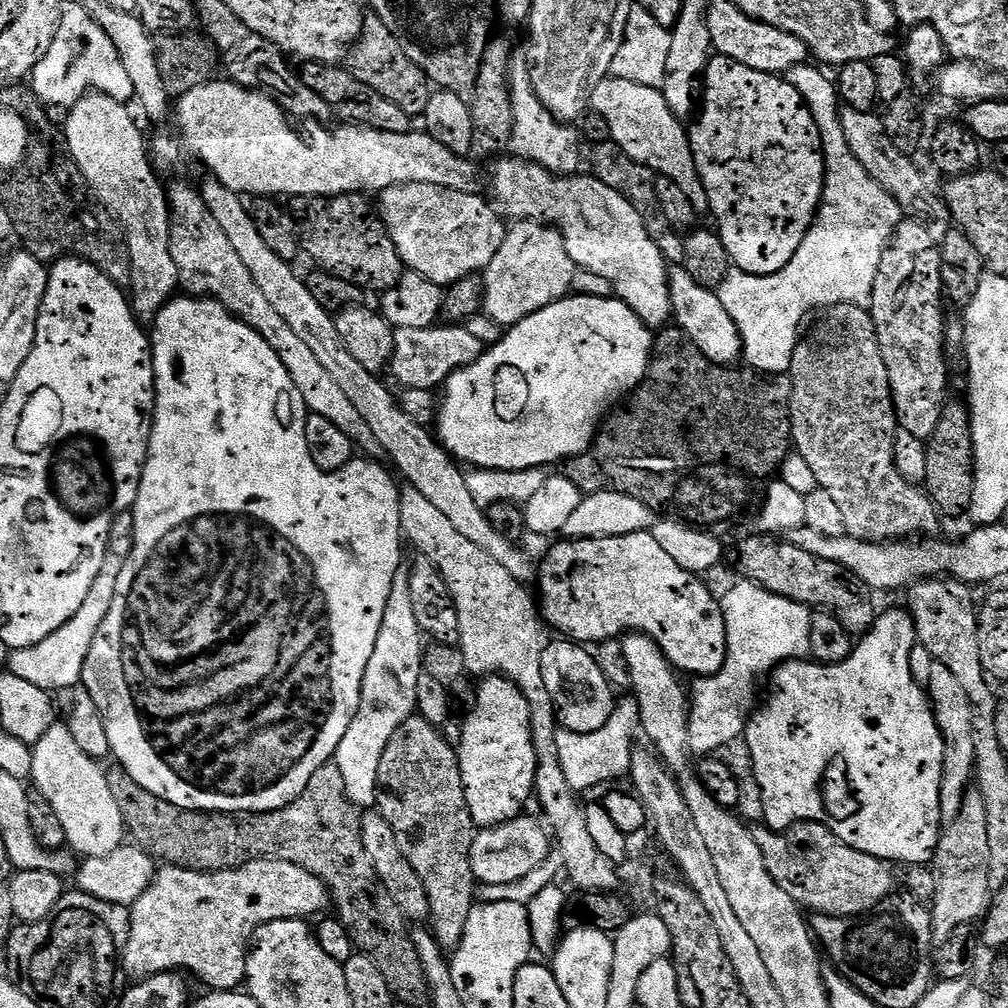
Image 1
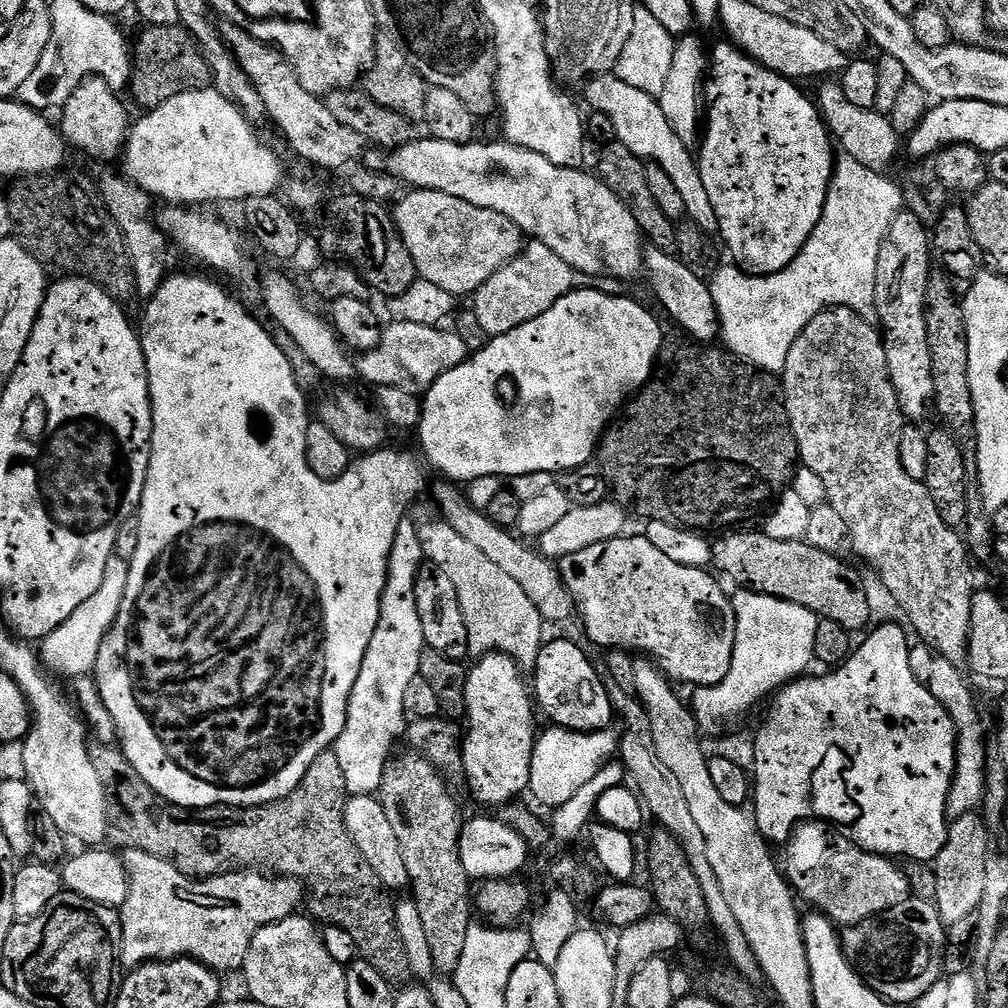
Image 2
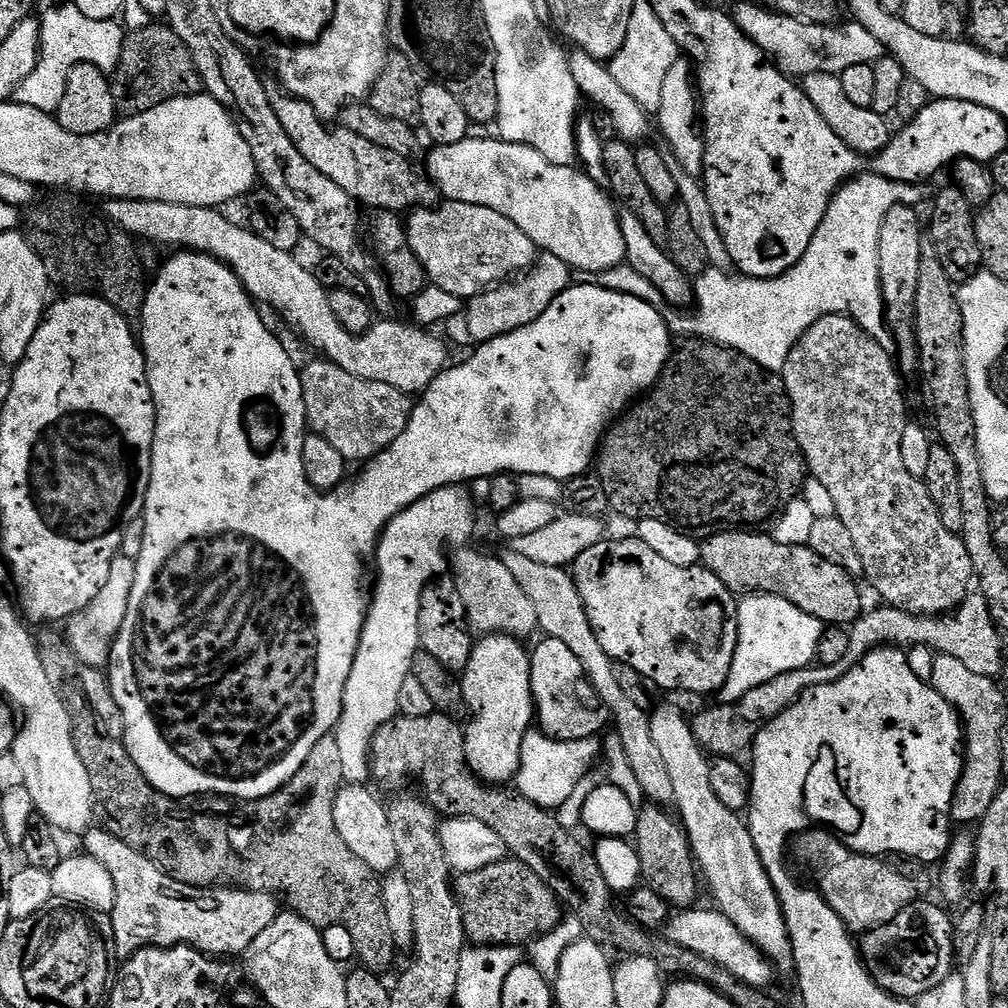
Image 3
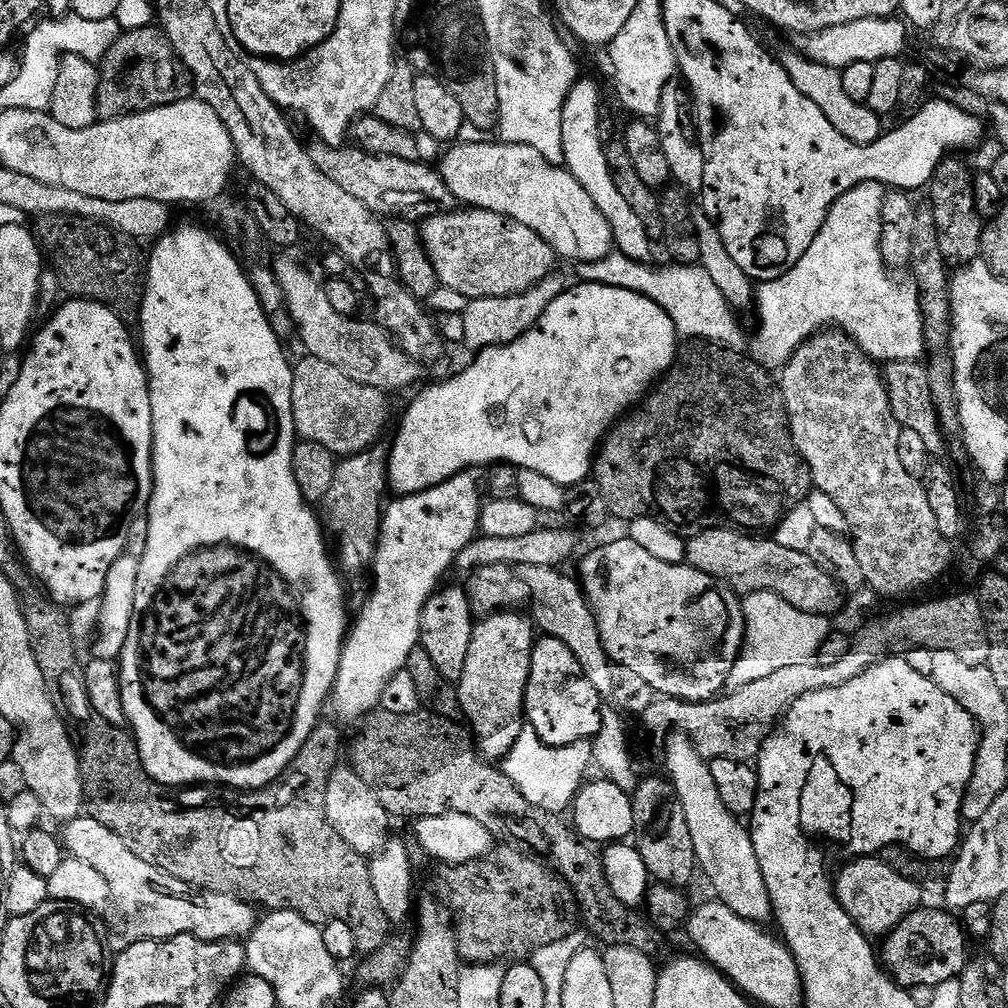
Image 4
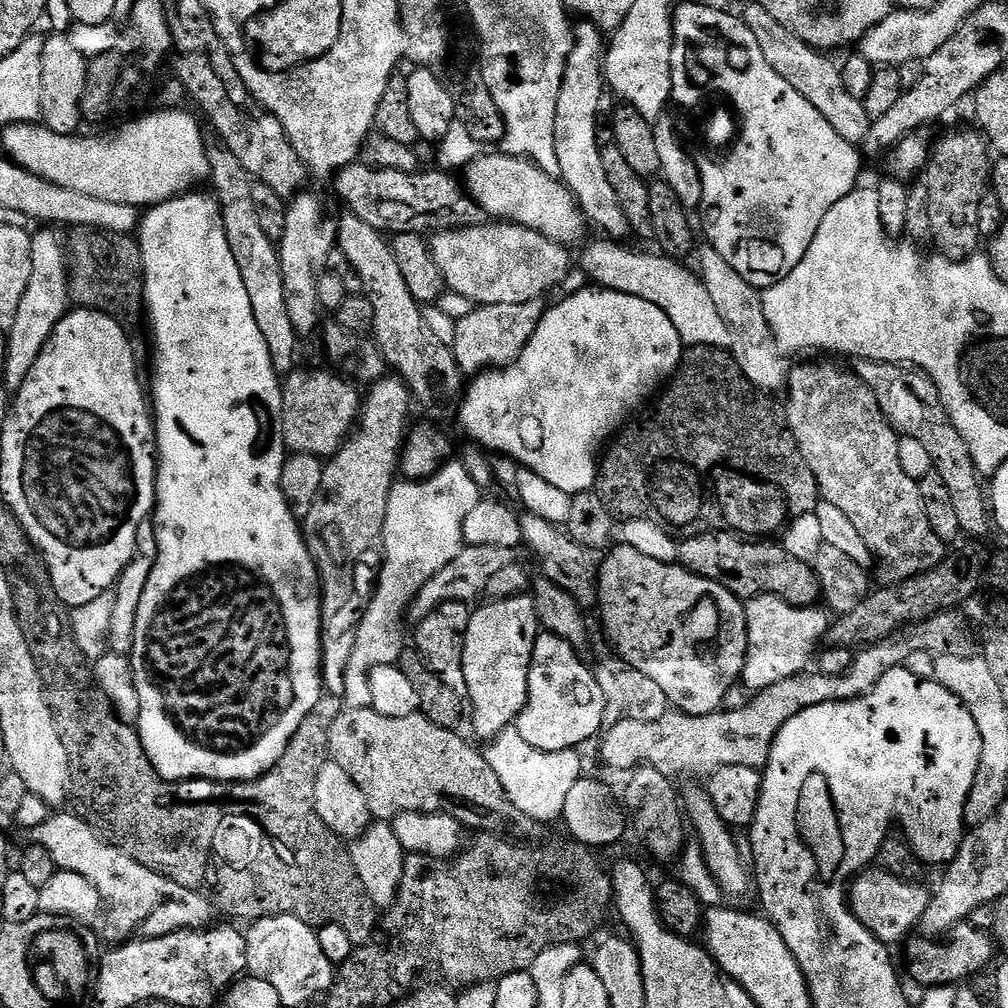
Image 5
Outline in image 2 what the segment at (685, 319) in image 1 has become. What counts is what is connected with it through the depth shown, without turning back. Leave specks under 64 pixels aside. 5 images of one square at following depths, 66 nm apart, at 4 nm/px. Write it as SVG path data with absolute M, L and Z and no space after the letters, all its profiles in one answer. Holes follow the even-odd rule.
M651 246L644 248L644 272L657 302L672 315L681 333L697 342L712 342L720 336L720 319L714 306L712 289L705 277L694 274L694 270L690 270L690 266L686 266L671 251Z

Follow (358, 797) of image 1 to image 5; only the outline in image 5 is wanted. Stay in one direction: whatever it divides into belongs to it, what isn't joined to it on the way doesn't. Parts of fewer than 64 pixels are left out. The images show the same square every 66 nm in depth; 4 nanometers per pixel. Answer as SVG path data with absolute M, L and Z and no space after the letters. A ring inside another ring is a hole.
M449 459L441 463L433 476L425 476L422 480L401 479L393 484L390 490L390 498L386 502L386 522L384 523L384 546L382 549L382 563L376 581L376 593L372 596L370 606L364 609L364 616L356 631L354 650L350 654L350 662L346 666L344 675L343 703L349 708L367 708L370 705L370 682L368 675L372 669L383 664L396 664L400 659L400 652L406 646L406 640L400 637L400 616L408 611L408 605L434 576L442 566L448 566L458 558L458 554L466 546L462 525L470 510L478 506L482 499L481 485L470 478L470 474L464 468L459 459Z

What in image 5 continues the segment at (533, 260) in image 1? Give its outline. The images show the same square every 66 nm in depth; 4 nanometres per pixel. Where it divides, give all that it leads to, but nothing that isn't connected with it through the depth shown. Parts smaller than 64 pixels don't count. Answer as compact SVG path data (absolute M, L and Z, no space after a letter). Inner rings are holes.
M543 299L522 302L514 306L482 304L456 321L457 334L451 346L461 373L479 374L485 370L507 368L522 354L526 342L534 334L540 319L544 317L546 304Z

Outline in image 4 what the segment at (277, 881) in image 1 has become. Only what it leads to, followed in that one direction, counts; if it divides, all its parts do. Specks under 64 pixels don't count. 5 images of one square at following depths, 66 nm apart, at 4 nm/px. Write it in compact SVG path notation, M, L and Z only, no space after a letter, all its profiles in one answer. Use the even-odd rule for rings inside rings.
M81 814L67 821L63 828L62 844L67 855L92 866L106 878L110 904L114 912L116 908L116 920L120 923L120 933L110 940L113 953L124 952L130 945L143 940L169 940L175 936L240 940L251 936L256 929L258 915L253 905L226 894L201 892L186 882L178 882L178 878L170 878L162 870L150 866L150 862L142 862L138 854L130 854L130 846L93 816Z

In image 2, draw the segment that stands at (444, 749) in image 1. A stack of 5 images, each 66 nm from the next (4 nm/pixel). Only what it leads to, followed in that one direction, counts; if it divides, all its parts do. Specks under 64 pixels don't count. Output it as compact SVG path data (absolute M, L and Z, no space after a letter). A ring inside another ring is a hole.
M416 750L398 756L388 761L378 799L398 837L398 847L406 862L410 896L418 910L422 910L422 923L436 972L452 974L462 958L462 946L466 946L466 934L474 922L474 888L460 858L460 831L466 820L460 817L460 808L448 789L451 788L449 781L425 756Z

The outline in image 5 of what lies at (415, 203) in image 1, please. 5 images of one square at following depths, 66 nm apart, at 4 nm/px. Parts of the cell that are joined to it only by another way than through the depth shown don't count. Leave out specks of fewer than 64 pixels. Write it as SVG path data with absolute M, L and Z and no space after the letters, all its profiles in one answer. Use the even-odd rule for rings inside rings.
M485 222L437 232L431 237L430 247L447 291L468 298L474 306L514 306L547 297L547 292L558 287L574 268L573 257L568 257L565 245L507 222Z

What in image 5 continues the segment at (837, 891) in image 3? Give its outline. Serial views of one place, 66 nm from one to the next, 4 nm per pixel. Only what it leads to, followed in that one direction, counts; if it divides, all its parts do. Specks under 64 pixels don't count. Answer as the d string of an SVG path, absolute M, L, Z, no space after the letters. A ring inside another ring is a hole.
M869 866L851 881L848 903L858 922L862 922L862 926L866 926L866 930L870 930L876 940L885 946L893 946L900 939L903 941L913 931L911 928L915 924L917 927L923 921L930 899L929 889L924 887L923 883L902 882L902 878L886 874L886 870Z

